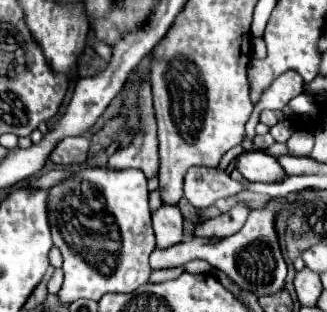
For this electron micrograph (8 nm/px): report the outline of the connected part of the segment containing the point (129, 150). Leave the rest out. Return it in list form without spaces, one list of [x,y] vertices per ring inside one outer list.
[[[142,79],[138,89],[138,113],[140,129],[134,135],[132,143],[124,149],[118,149],[110,159],[108,167],[112,169],[140,169],[146,179],[152,179],[158,173],[158,139],[156,139],[156,119],[152,107],[152,93],[148,79]]]

